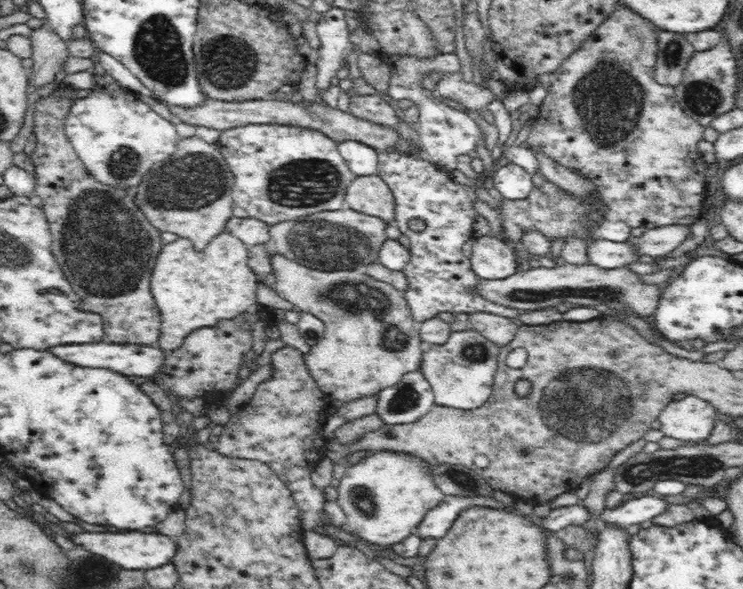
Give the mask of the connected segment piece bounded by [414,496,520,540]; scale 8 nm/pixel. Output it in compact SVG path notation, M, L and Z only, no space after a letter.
M447 496L438 506L427 512L427 516L423 518L414 533L420 536L421 540L424 538L442 538L452 526L452 522L456 520L456 516L468 507L508 509L508 511L520 514L514 506L506 507L489 496L470 496L470 498L467 496Z

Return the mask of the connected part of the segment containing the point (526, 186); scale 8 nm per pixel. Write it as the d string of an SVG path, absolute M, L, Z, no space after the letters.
M508 163L493 175L492 186L499 190L504 199L524 200L532 192L532 175L518 164Z

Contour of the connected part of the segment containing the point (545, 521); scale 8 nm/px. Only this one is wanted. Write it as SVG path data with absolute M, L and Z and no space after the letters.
M577 503L576 505L568 507L552 509L548 512L548 516L544 516L544 518L539 518L539 516L535 514L530 517L526 516L526 518L530 518L530 522L538 524L541 528L555 533L561 528L566 528L566 526L580 526L584 524L586 520L590 520L592 515L590 515L590 511L588 511L584 505Z

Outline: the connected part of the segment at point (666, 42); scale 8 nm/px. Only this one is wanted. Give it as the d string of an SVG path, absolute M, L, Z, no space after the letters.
M660 32L656 36L659 45L654 72L656 82L662 86L675 88L681 84L688 61L696 50L691 42L680 38L684 34Z

